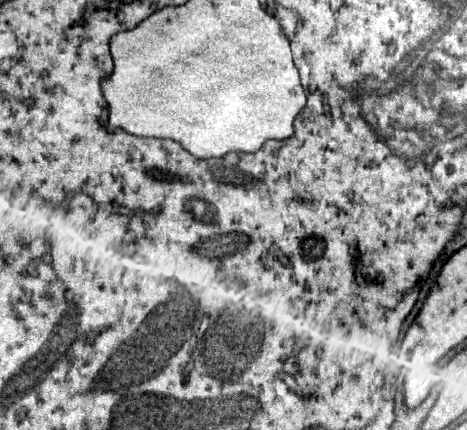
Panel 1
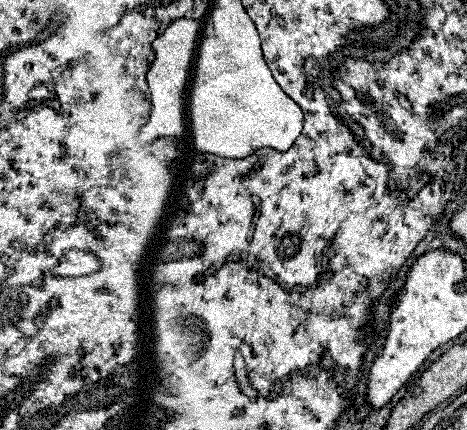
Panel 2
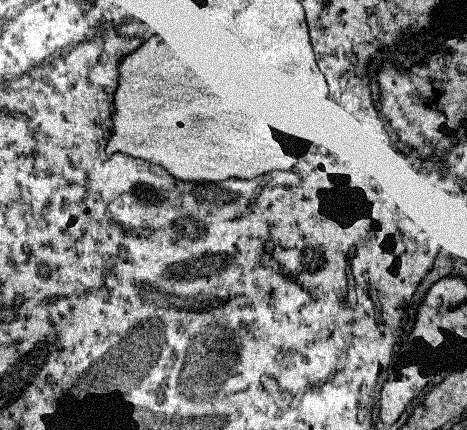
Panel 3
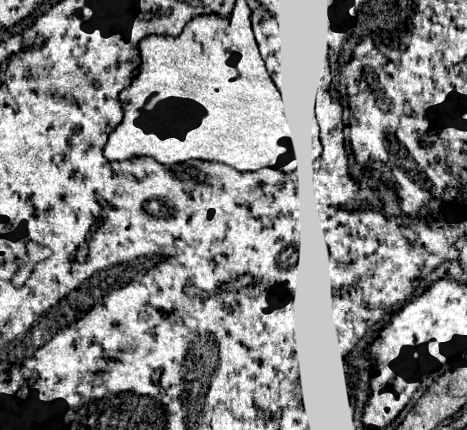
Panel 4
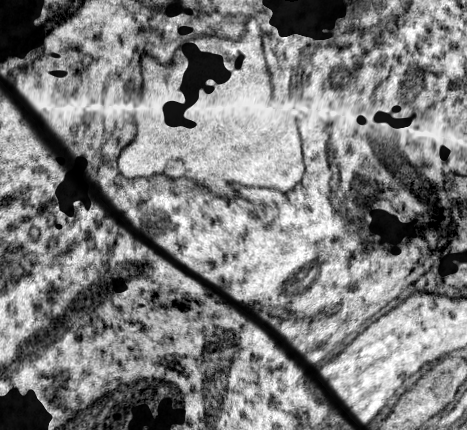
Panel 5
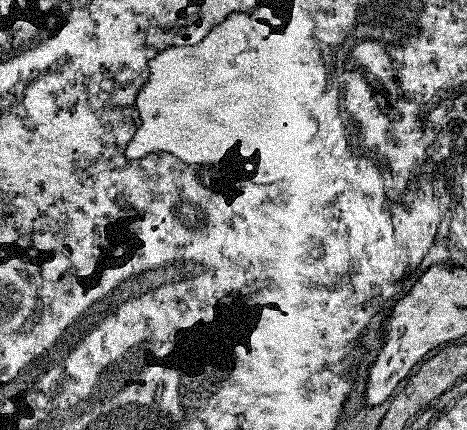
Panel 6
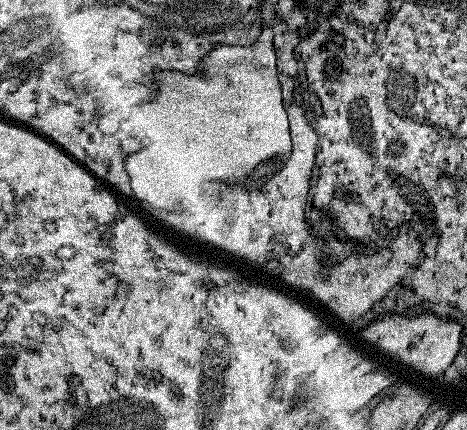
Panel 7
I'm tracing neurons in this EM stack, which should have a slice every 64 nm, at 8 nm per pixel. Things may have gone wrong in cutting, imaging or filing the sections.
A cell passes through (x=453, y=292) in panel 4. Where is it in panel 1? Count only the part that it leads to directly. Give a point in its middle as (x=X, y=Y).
(x=456, y=311)

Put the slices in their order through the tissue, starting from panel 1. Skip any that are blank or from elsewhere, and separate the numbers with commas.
1, 3, 2, 6, 4, 5, 7

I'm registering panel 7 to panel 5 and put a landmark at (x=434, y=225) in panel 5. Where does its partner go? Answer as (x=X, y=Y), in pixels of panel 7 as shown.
(x=417, y=225)

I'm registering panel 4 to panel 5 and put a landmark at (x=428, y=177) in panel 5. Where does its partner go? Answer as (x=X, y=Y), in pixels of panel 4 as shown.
(x=435, y=176)

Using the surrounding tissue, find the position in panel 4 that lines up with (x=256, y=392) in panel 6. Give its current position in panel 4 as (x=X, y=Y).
(x=239, y=384)

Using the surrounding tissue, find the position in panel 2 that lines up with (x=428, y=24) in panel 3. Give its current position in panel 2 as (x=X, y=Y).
(x=396, y=36)

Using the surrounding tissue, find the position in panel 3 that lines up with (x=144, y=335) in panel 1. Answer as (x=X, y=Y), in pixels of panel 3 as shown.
(x=123, y=349)

